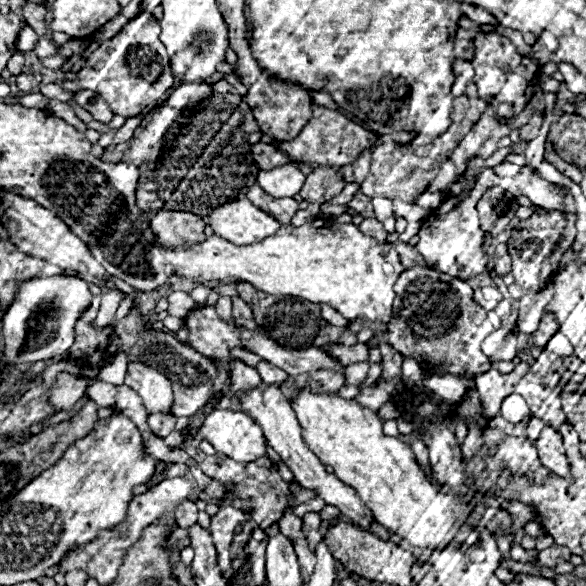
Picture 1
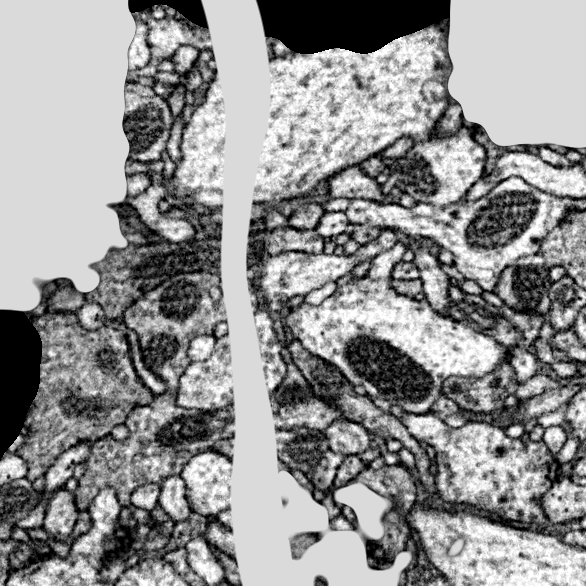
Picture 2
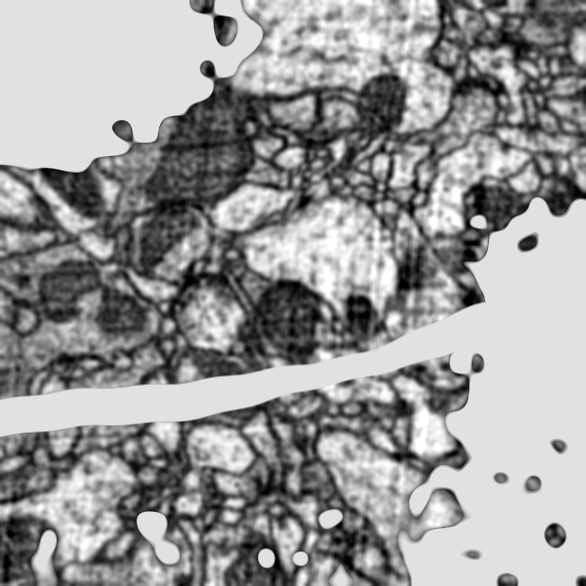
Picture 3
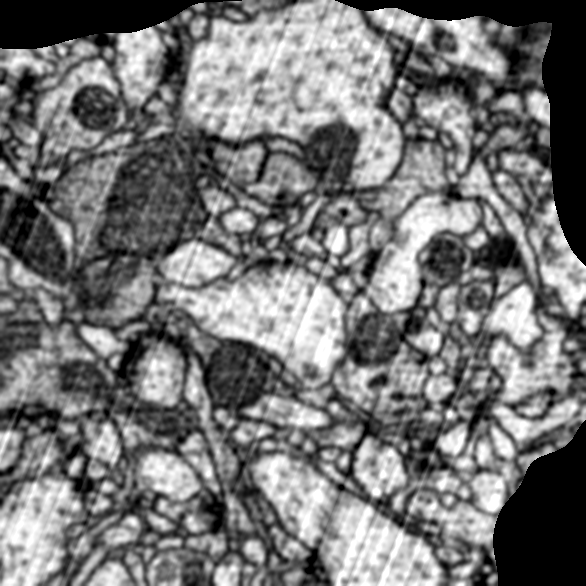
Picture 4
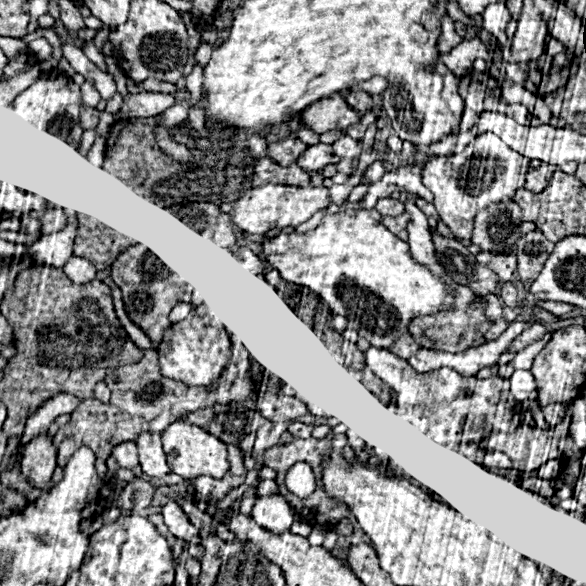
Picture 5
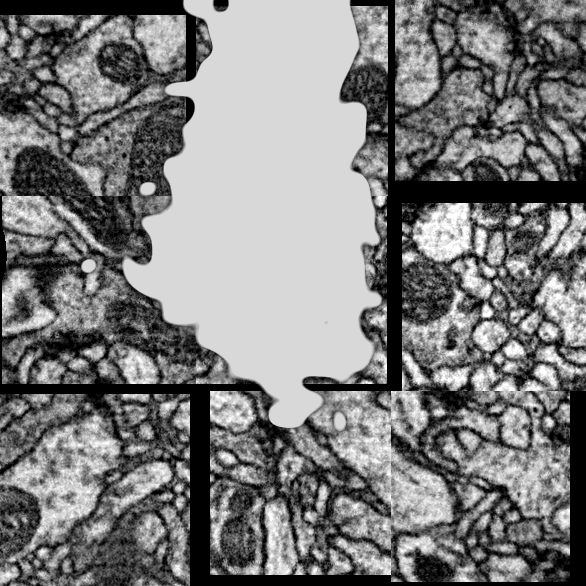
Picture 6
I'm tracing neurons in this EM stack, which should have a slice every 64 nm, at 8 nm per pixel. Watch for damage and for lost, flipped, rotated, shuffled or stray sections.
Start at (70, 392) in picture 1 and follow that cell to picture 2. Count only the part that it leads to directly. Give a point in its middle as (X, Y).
(61, 512)

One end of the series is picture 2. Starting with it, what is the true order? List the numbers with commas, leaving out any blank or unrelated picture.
2, 5, 3, 4, 6, 1

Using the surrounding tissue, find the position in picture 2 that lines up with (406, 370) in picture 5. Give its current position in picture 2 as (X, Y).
(441, 428)

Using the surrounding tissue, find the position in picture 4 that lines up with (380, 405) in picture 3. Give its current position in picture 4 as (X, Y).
(323, 438)

